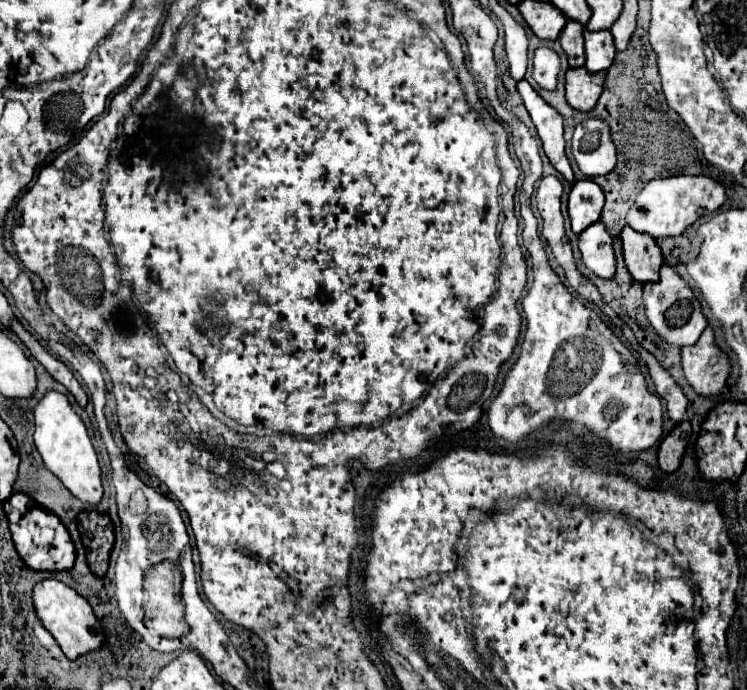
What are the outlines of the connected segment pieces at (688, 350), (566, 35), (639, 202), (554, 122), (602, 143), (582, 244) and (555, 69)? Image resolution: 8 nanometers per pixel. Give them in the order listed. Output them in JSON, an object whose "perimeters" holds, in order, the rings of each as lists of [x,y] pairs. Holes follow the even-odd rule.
{"perimeters":[[[[707,325],[695,345],[689,345],[681,351],[681,365],[689,385],[703,397],[719,395],[731,373],[729,357],[717,347],[711,325]],[[711,357],[717,357],[719,361],[709,363]]],[[[567,21],[565,29],[559,35],[559,43],[569,57],[571,67],[585,65],[585,49],[583,49],[583,27],[577,21]]],[[[677,175],[667,179],[653,179],[637,195],[633,207],[627,213],[627,223],[641,233],[653,237],[681,235],[689,225],[693,225],[701,215],[715,213],[725,201],[725,189],[721,183],[707,175]]],[[[527,79],[517,83],[517,91],[523,97],[523,103],[537,127],[539,139],[543,143],[545,155],[549,157],[551,165],[569,181],[573,183],[573,171],[569,165],[569,159],[565,155],[565,139],[563,139],[563,117],[553,109],[549,103],[545,103],[539,93],[527,83]]],[[[595,117],[579,123],[577,129],[575,129],[575,135],[573,135],[573,157],[579,165],[579,169],[587,177],[597,177],[597,175],[611,173],[615,169],[615,163],[617,163],[617,149],[611,141],[609,123],[601,121],[601,119],[595,119]]],[[[601,221],[589,225],[579,233],[579,249],[583,255],[583,263],[603,279],[613,277],[615,273],[615,251],[613,237],[607,233]]],[[[539,47],[533,57],[533,79],[543,89],[555,89],[557,87],[557,75],[559,75],[561,63],[559,55],[549,47]]]]}

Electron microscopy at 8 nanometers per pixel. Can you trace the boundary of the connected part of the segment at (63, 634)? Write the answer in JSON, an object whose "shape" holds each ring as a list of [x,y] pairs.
{"shape":[[[45,579],[35,585],[33,591],[33,605],[37,617],[41,619],[43,627],[57,639],[59,647],[67,655],[67,659],[77,659],[89,651],[101,649],[105,645],[105,633],[101,623],[97,621],[91,605],[71,587],[57,579]]]}

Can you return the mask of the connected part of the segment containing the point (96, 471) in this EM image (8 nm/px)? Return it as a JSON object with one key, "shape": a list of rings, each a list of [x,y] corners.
{"shape":[[[49,391],[35,407],[35,447],[43,457],[45,467],[83,503],[97,505],[103,497],[101,469],[97,453],[91,445],[81,417],[73,411],[67,397],[59,391]]]}

